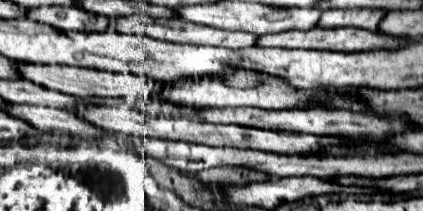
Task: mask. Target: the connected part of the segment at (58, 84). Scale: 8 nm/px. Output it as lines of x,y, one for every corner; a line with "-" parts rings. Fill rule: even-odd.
18,62
16,70
20,78
30,80
38,86
44,86
48,90
56,90
62,94
70,94
76,98
126,98
126,96
142,96
148,98
154,94
154,90
160,88
158,82
148,80
146,76
136,74
118,74
118,72
104,72
104,70
92,70
92,68
76,68
76,66
46,66
46,64
30,64
30,62

